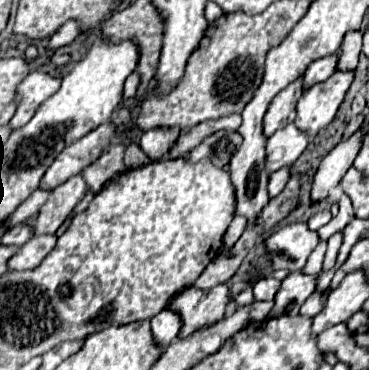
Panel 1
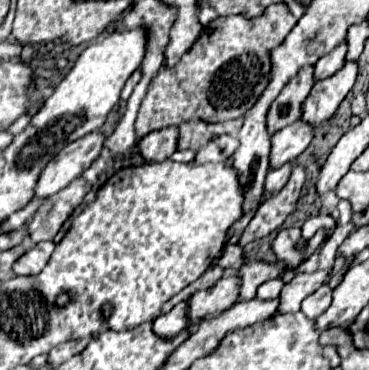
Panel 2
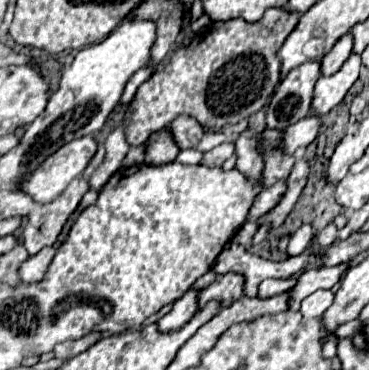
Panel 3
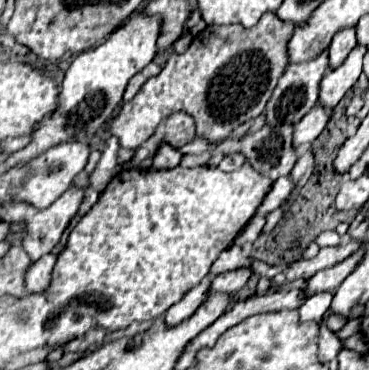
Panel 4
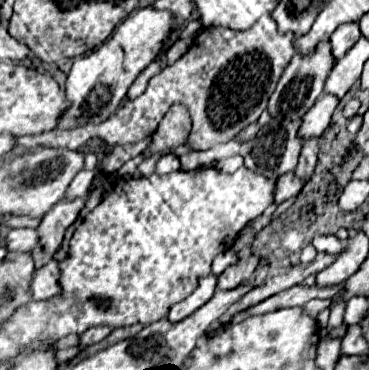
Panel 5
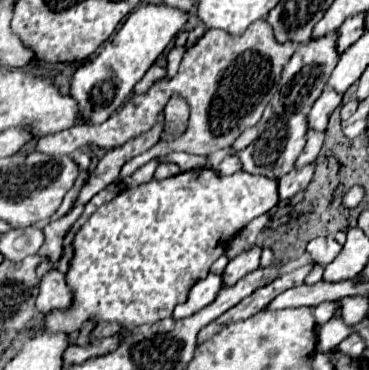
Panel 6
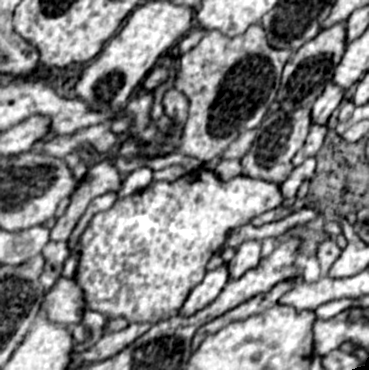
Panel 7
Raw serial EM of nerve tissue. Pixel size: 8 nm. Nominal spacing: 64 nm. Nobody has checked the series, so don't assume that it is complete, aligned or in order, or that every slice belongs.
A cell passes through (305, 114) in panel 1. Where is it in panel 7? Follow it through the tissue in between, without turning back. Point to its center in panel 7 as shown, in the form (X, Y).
(359, 57)

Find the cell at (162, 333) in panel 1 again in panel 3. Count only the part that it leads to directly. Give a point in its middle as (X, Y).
(184, 310)

